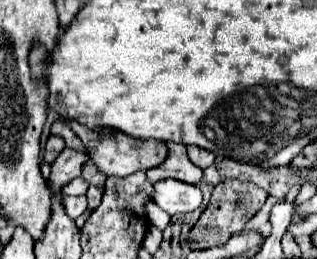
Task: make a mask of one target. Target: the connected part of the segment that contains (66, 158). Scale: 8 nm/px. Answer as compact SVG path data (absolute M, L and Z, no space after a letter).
M65 147L59 157L55 159L55 163L51 165L51 175L47 179L47 187L49 193L53 195L55 191L59 191L65 183L69 183L71 179L81 175L81 167L87 161L87 153L85 151L73 151L69 147Z

